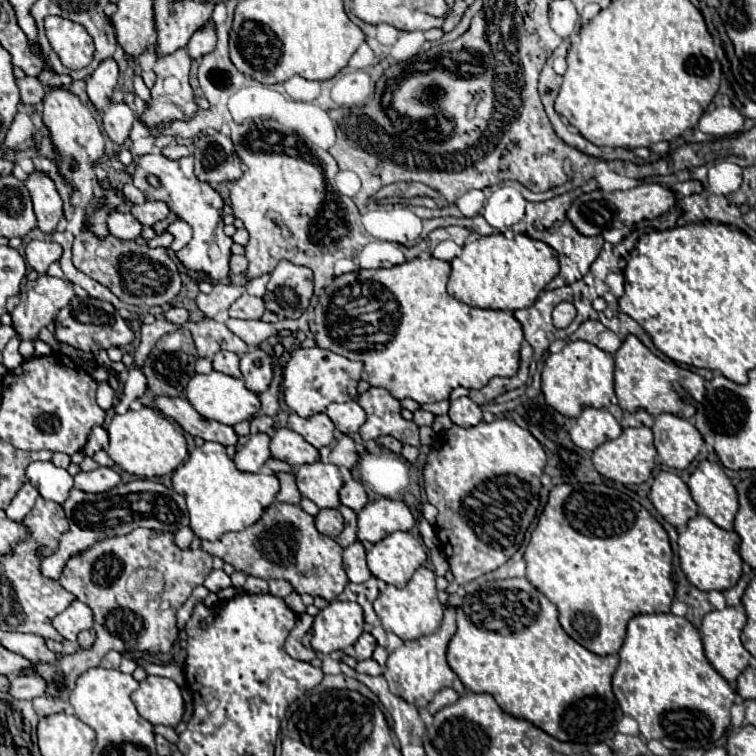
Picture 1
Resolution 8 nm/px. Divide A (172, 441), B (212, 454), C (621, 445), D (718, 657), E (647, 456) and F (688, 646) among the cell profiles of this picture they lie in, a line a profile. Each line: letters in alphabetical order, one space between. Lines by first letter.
A
B
C E
D
F

